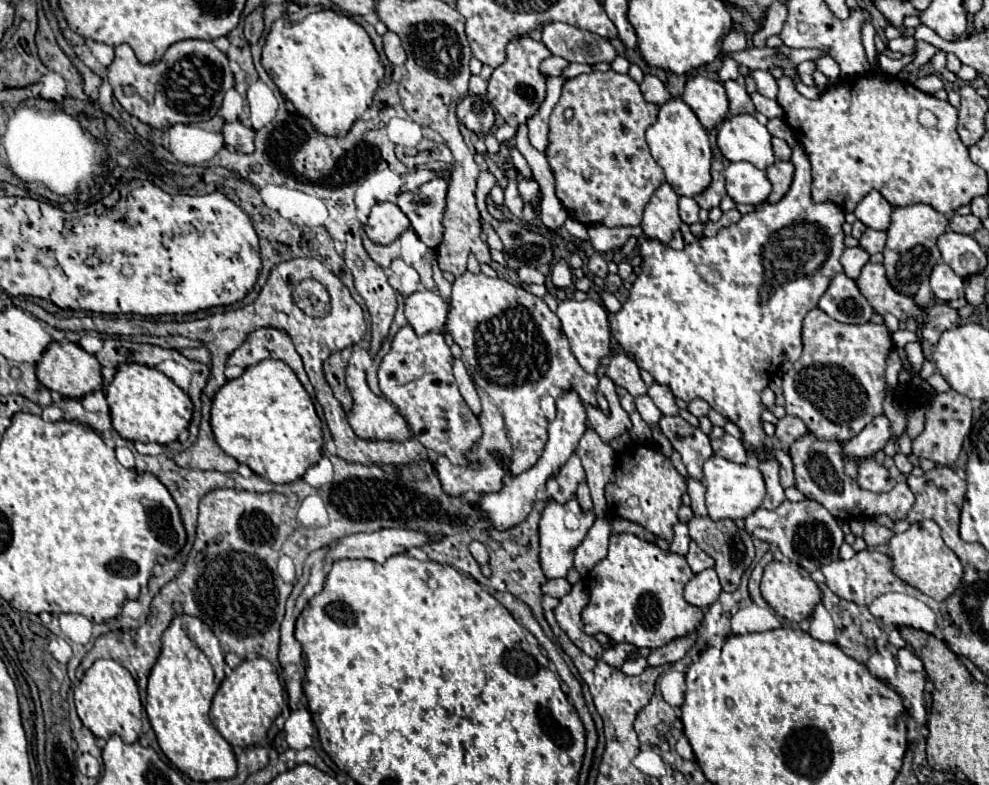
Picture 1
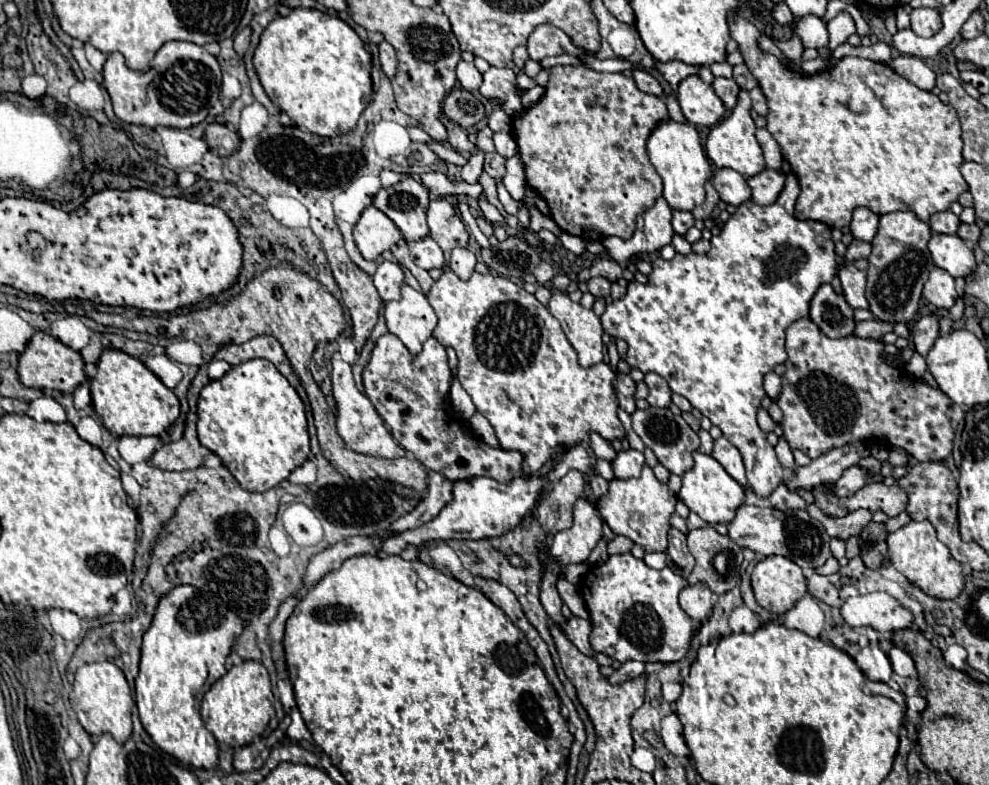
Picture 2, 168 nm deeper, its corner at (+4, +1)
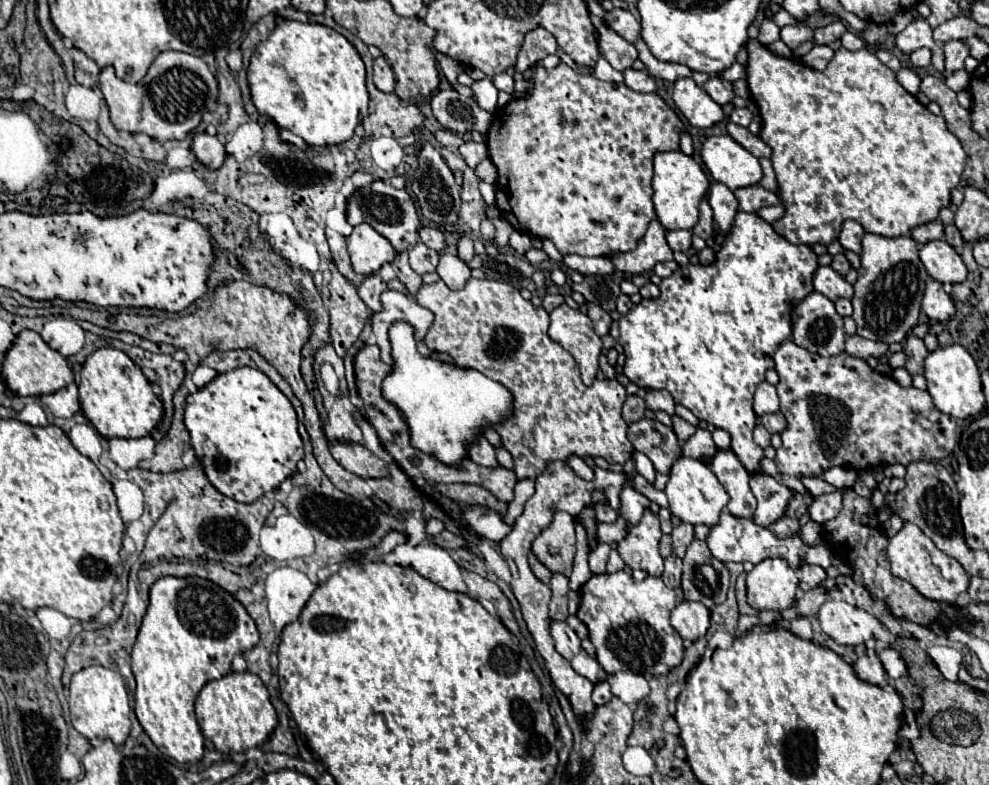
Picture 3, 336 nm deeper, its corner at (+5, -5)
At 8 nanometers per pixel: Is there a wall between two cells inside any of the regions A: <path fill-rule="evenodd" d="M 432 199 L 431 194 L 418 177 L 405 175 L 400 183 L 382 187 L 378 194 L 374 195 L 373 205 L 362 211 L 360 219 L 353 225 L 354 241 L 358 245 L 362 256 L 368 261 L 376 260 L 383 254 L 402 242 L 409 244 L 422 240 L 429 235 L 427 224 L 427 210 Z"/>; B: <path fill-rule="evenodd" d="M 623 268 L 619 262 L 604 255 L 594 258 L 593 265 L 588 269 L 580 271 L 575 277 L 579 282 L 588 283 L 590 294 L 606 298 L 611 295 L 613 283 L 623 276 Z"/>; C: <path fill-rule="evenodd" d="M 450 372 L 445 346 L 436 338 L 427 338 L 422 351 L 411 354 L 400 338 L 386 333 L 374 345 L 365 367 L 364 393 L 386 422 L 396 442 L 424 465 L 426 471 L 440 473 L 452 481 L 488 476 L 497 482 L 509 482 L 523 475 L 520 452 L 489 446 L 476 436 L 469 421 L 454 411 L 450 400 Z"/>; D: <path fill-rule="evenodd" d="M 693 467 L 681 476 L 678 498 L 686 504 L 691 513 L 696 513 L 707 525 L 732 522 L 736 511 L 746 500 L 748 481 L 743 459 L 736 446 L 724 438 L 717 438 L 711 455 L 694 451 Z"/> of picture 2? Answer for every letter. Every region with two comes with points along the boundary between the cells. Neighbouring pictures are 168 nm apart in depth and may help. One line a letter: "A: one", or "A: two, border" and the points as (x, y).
A: two, border (373, 205), (398, 228), (403, 239)
B: two, border (586, 281), (590, 277), (600, 275), (606, 277), (612, 283)
C: one
D: two, border (711, 454), (739, 483), (747, 487)

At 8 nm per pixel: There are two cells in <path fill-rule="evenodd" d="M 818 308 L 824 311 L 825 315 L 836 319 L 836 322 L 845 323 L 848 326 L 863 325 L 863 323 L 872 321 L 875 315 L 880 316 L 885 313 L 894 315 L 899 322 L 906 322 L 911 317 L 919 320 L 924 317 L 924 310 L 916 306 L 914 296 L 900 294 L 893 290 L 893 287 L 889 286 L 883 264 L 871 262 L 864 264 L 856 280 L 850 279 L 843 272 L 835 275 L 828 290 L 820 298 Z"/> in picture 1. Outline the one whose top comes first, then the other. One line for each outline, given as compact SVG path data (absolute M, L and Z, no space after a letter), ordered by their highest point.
M864 264L855 281L876 316L889 313L899 322L906 322L911 317L919 320L924 317L924 310L916 306L914 296L900 294L889 286L883 264Z
M845 273L833 277L832 282L818 302L818 308L824 311L836 322L848 326L863 325L872 321L875 312L869 306L868 300L860 294L855 279L850 279Z

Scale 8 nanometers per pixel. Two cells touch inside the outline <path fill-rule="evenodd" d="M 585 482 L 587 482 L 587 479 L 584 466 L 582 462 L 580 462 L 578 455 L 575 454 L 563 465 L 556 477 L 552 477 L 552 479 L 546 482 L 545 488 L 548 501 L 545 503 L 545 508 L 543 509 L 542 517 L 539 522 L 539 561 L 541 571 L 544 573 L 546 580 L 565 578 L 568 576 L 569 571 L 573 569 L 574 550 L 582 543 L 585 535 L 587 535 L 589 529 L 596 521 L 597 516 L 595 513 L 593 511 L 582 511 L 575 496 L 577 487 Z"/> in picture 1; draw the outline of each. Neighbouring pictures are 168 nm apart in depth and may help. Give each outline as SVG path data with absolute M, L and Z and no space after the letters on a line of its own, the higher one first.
M573 454L556 477L546 482L546 497L552 502L564 504L575 496L577 487L587 482L584 466L578 455Z
M576 496L560 504L548 500L545 503L539 522L539 561L546 580L565 578L573 569L573 556L576 547L582 543L597 516L593 511L584 512Z

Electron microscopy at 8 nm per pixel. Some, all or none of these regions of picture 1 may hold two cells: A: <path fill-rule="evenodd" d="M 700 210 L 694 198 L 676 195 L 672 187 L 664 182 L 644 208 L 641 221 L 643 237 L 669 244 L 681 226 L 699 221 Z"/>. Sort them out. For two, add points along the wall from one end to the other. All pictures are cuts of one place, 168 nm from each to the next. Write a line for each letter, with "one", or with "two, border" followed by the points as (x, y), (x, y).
A: two, border (679, 196), (677, 201), (678, 214), (679, 219), (684, 224)

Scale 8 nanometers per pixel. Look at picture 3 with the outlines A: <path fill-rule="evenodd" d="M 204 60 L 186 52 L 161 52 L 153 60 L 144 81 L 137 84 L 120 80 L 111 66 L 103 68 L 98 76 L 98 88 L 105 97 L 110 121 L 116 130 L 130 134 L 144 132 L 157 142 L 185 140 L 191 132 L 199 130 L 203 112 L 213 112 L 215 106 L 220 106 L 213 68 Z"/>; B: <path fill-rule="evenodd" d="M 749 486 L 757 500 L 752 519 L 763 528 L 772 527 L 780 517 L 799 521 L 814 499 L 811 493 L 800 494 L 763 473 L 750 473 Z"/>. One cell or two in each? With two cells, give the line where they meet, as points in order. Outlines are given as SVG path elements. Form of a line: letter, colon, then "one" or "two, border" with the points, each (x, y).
A: one
B: two, border (793, 491), (784, 509), (784, 516)

